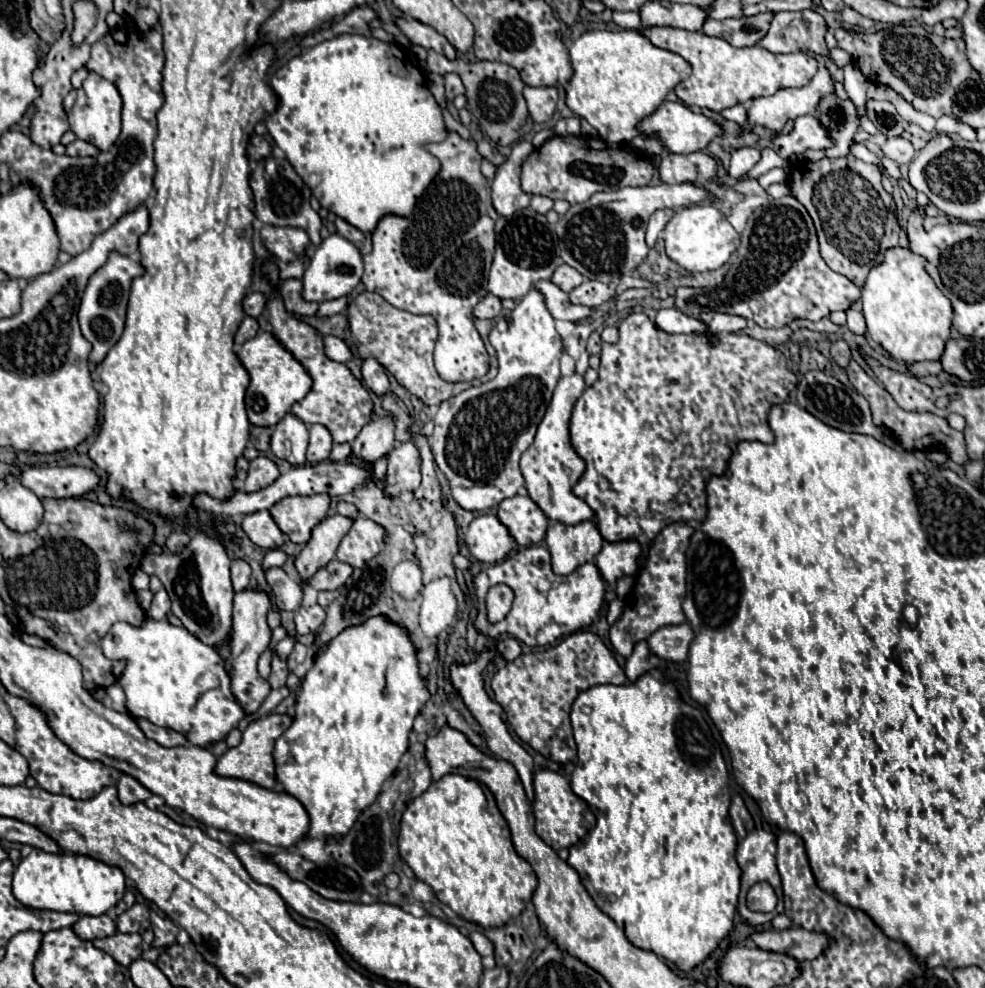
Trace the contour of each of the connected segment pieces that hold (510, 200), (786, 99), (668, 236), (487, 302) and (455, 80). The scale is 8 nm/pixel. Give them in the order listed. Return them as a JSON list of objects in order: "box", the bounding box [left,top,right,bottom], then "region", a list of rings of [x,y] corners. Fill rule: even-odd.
[{"box":[492,140,534,216],"region":[[[526,140],[512,146],[512,152],[508,154],[506,162],[502,162],[496,168],[494,180],[492,180],[492,204],[500,216],[514,214],[520,208],[526,208],[530,204],[530,196],[522,192],[520,188],[520,168],[522,162],[532,154],[534,146]]]},{"box":[748,66,834,132],"region":[[[822,66],[822,74],[814,76],[814,82],[802,88],[778,90],[768,98],[754,98],[748,106],[748,118],[754,124],[762,124],[774,132],[780,132],[788,118],[796,118],[800,114],[812,114],[816,102],[820,102],[824,94],[834,92],[832,76]]]},{"box":[664,204,740,272],"region":[[[694,204],[678,210],[664,228],[666,254],[680,268],[688,272],[718,270],[730,258],[730,254],[740,246],[740,234],[732,228],[726,216],[714,204]]]},{"box":[474,294,502,320],"region":[[[492,294],[484,296],[484,298],[476,304],[476,308],[474,308],[474,316],[476,316],[476,318],[488,318],[488,320],[496,318],[500,312],[502,312],[500,298],[496,298],[496,296],[492,296]]]},{"box":[444,74,464,102],"region":[[[446,74],[444,78],[446,78],[445,97],[448,102],[452,102],[458,94],[464,94],[464,84],[458,74]]]}]

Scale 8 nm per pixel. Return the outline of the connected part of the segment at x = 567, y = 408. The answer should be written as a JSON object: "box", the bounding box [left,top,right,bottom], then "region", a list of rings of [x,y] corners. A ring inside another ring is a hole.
{"box":[520,374,594,524],"region":[[[574,374],[570,378],[560,378],[560,382],[554,390],[552,402],[546,410],[546,416],[538,426],[534,442],[520,458],[520,470],[526,480],[528,494],[552,522],[580,524],[584,520],[594,520],[594,510],[572,492],[572,488],[576,486],[576,482],[580,480],[580,476],[586,470],[586,462],[572,448],[568,424],[570,424],[572,408],[574,408],[576,400],[580,398],[580,394],[584,392],[584,388],[586,388],[586,384],[580,374]]]}

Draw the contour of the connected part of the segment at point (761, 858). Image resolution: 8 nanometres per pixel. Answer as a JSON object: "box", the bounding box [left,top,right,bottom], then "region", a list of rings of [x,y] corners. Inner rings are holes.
{"box":[736,830,784,926],"region":[[[752,830],[736,850],[736,860],[742,870],[742,880],[740,880],[740,902],[738,910],[740,914],[754,926],[770,922],[776,914],[784,912],[782,904],[782,884],[778,882],[778,870],[776,870],[776,850],[774,844],[776,836],[764,830]],[[756,882],[768,882],[776,896],[778,896],[778,906],[774,912],[752,912],[746,908],[746,892],[750,890],[752,884]]]}

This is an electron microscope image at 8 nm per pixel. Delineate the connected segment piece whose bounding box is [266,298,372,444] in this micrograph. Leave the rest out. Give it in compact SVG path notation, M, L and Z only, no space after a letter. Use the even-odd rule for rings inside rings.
M270 298L266 308L270 314L268 318L274 326L272 334L296 356L296 360L308 370L308 374L314 380L310 392L292 406L292 414L298 416L304 424L326 426L330 430L334 442L338 442L338 444L352 442L358 436L358 432L362 430L362 426L372 420L372 400L370 400L366 388L362 386L362 382L358 378L352 376L352 372L348 370L346 364L334 362L324 354L322 334L316 328L312 328L310 324L288 314L284 308L284 302L280 298Z

